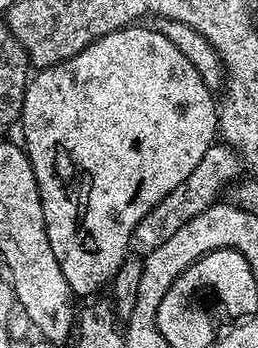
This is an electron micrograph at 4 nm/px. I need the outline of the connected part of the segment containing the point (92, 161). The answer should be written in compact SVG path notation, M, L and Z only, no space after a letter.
M130 25L122 27L120 31L112 31L110 35L104 35L103 38L95 40L91 45L87 45L73 59L67 60L66 63L59 63L56 67L47 67L38 70L36 74L30 78L28 87L25 88L25 100L23 101L23 109L19 120L21 131L25 134L23 146L25 152L29 154L29 160L33 166L33 172L37 178L37 188L41 194L41 204L43 205L43 221L47 229L47 237L51 241L51 249L55 253L55 257L59 261L59 269L63 269L63 277L67 277L67 285L71 285L74 296L89 295L92 291L97 291L101 286L108 284L112 280L113 275L123 265L123 261L127 258L129 251L129 238L135 229L135 225L139 225L139 221L143 221L143 217L147 217L147 213L151 213L151 209L155 205L159 205L159 201L163 201L163 197L167 197L167 193L171 193L171 189L175 189L175 185L179 185L187 177L187 173L191 173L191 169L195 169L195 165L199 165L199 157L203 157L203 153L207 153L207 149L213 146L219 135L217 125L217 116L219 114L218 104L215 102L214 92L209 90L208 85L199 77L199 73L195 73L195 65L191 65L191 61L187 61L187 57L183 57L183 53L179 53L179 49L175 49L175 45L171 45L171 41L167 41L167 37L163 37L159 33L155 33L148 25Z

